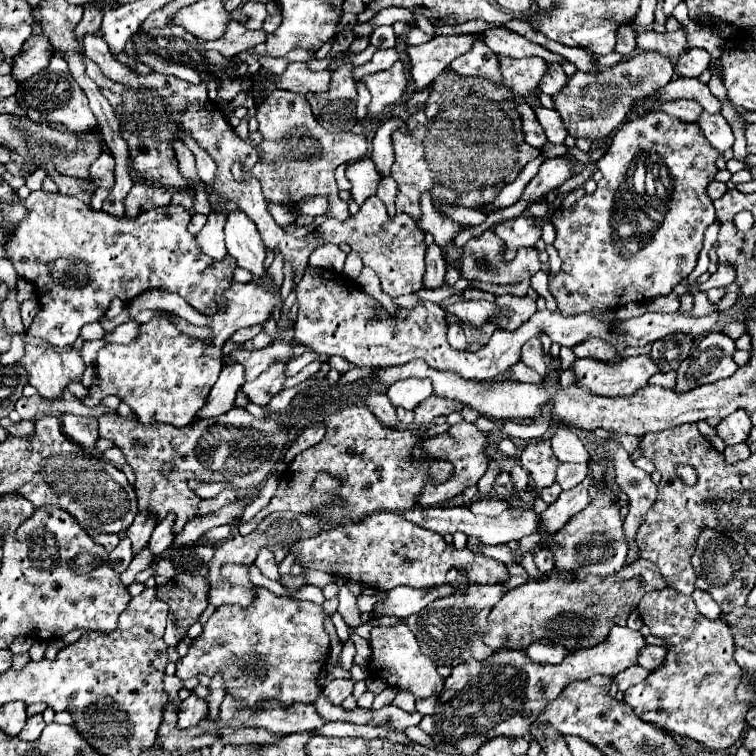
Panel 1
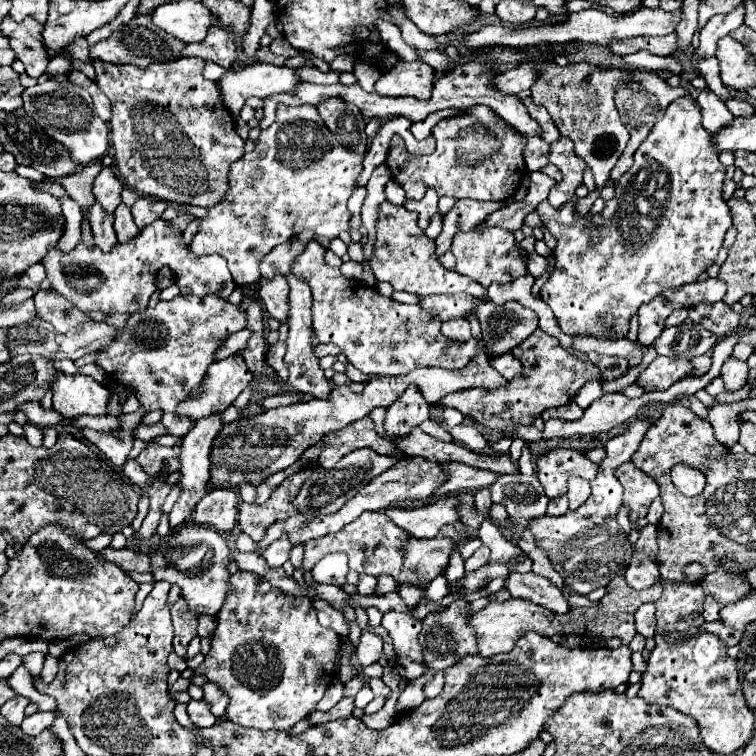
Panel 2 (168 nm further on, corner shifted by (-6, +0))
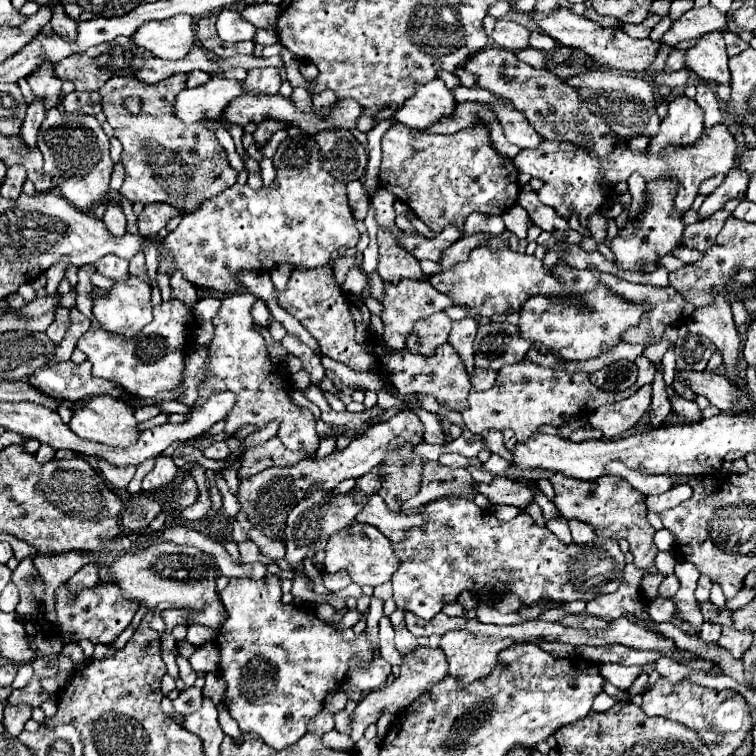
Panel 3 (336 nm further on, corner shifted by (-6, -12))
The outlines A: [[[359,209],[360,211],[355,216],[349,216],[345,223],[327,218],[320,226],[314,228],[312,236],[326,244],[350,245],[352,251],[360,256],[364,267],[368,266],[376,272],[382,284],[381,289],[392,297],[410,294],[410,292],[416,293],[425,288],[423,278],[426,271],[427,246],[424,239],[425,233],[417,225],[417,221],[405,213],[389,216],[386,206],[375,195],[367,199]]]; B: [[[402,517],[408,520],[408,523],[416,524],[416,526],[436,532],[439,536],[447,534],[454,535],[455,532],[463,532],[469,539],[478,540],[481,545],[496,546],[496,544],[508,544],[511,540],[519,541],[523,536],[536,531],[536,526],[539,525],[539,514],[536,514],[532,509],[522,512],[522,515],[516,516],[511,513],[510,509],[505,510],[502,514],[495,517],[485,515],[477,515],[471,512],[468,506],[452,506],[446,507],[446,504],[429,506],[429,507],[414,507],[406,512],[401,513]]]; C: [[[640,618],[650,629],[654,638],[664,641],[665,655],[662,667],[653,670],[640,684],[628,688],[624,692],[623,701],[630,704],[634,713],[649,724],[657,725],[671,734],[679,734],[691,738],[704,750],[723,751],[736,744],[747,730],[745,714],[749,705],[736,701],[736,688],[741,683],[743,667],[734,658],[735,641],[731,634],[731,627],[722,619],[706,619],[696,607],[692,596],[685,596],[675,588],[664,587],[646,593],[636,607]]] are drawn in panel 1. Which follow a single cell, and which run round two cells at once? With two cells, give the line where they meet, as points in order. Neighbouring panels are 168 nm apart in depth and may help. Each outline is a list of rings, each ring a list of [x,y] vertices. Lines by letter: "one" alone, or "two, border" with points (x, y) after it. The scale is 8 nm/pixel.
A: one
B: one
C: one

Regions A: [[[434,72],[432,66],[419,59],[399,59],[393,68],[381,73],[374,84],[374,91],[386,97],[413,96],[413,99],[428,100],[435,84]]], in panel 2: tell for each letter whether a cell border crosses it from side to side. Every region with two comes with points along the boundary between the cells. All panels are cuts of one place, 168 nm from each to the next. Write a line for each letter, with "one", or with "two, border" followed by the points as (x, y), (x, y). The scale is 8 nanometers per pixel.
A: one

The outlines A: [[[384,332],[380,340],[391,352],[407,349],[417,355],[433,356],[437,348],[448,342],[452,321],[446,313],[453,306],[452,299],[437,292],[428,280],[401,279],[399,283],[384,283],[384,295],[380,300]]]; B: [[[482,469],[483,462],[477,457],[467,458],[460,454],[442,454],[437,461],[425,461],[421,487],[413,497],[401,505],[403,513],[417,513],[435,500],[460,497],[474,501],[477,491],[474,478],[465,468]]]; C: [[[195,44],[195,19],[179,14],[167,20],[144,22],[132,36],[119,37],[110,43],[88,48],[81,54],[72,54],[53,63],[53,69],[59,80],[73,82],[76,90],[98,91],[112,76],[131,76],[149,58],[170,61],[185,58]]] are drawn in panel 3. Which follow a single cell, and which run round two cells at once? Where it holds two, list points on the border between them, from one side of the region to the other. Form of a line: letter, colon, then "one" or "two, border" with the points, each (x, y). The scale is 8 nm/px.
A: two, border (443, 311), (437, 311), (434, 314), (419, 319), (405, 339), (405, 348)
B: two, border (436, 461), (452, 468), (464, 468)
C: two, border (129, 37), (128, 39), (134, 45), (145, 49), (153, 56)

